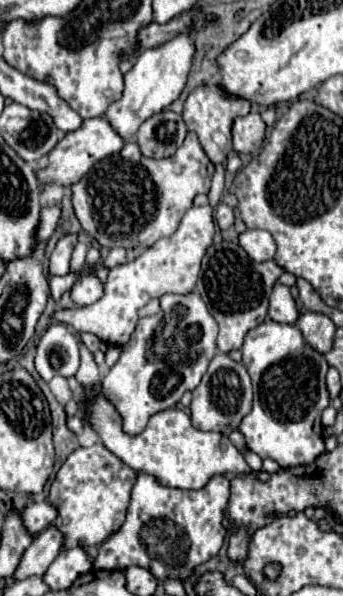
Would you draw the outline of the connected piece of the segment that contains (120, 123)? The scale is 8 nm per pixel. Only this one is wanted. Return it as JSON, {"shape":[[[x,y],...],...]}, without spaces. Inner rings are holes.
{"shape":[[[180,34],[158,48],[140,52],[134,66],[124,74],[122,98],[112,102],[104,114],[114,132],[118,132],[118,136],[124,142],[130,142],[136,136],[144,120],[148,120],[156,112],[162,112],[180,96],[192,66],[192,56],[194,56],[194,40],[190,34]]]}

